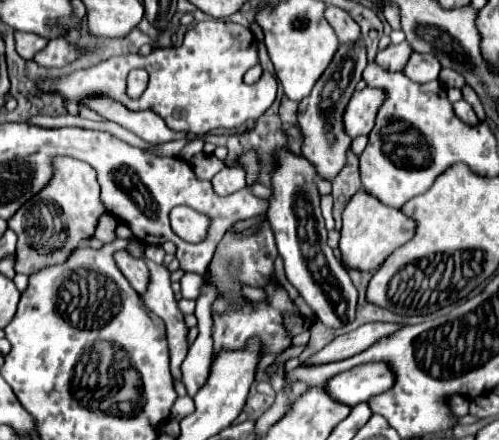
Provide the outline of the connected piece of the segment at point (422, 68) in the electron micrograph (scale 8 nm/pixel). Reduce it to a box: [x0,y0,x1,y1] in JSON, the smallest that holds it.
[403,53,441,83]

